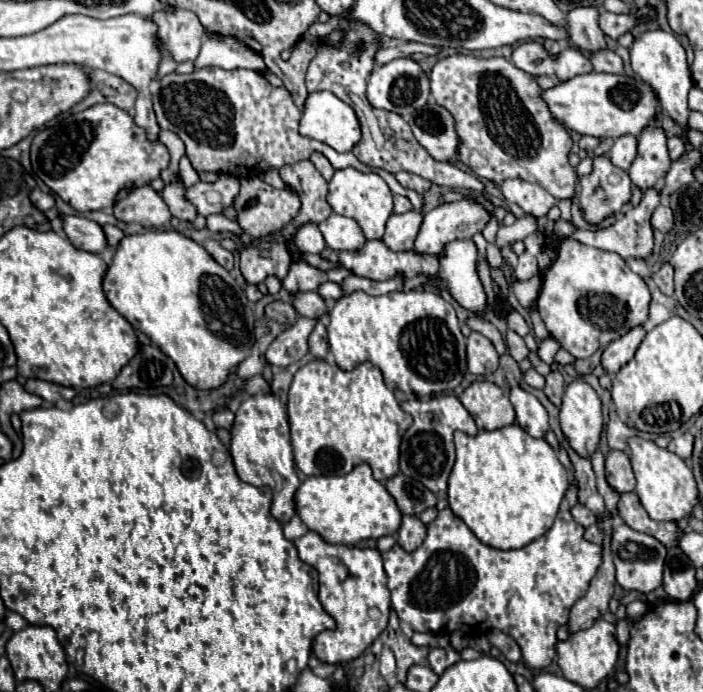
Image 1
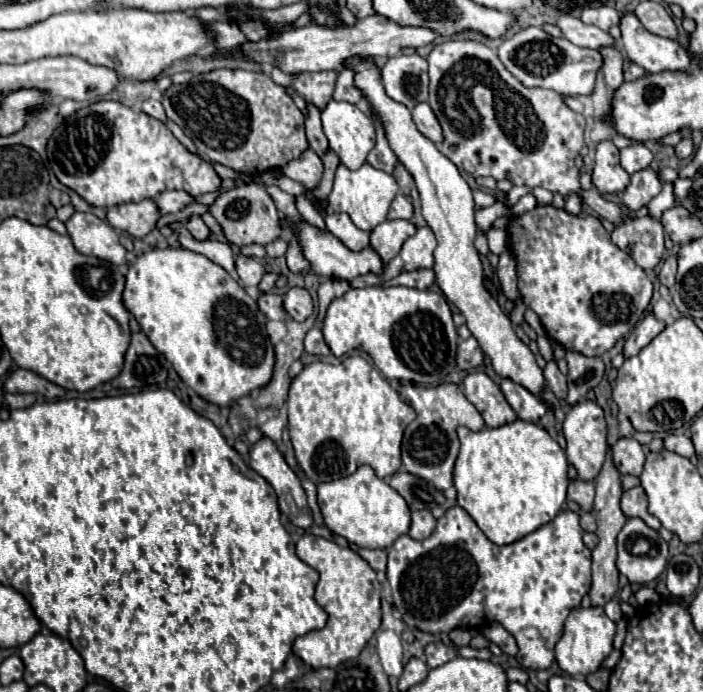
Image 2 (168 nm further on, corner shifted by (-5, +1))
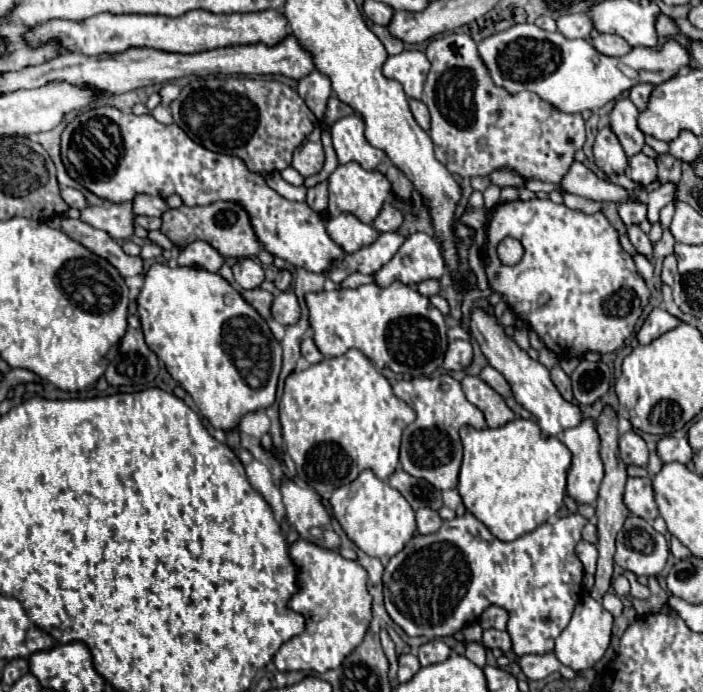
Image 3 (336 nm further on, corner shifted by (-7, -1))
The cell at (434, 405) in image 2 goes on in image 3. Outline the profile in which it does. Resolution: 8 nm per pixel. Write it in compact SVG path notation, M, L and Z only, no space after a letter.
M450 375L440 377L418 377L410 381L400 381L393 386L394 394L416 411L416 421L404 429L400 463L406 473L418 479L430 481L436 489L454 489L458 483L458 471L462 463L462 443L458 429L470 425L474 429L484 429L486 419L478 407L474 407L464 391L460 381Z

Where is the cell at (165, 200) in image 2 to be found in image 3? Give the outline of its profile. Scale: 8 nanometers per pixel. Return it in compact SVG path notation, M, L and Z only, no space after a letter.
M138 195L134 199L134 213L148 217L162 217L168 211L168 203L160 195Z

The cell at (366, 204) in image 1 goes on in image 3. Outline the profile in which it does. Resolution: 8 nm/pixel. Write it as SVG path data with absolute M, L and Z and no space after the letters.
M346 163L346 165L338 165L336 171L328 177L328 191L330 191L328 211L332 217L340 213L352 213L362 223L370 225L378 217L388 195L392 193L392 185L386 179L386 175L382 175L380 171L366 171L358 163Z

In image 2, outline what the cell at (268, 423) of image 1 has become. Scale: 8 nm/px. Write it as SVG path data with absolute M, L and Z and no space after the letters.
M264 437L252 447L250 467L272 485L278 497L280 511L284 515L290 517L296 511L296 515L290 517L290 521L296 527L306 529L312 525L312 511L306 503L306 493L302 489L302 483L298 475L288 467L284 455L278 451L272 439Z

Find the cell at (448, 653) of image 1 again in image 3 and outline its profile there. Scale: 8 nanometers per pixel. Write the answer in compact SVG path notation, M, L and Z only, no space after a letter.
M436 639L436 641L428 641L428 643L420 645L418 659L420 659L420 665L426 667L426 665L434 665L434 663L446 661L450 657L450 653L452 653L452 649L444 641Z

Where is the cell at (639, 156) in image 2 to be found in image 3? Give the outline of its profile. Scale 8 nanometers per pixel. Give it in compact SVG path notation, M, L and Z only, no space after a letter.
M636 153L628 159L630 163L630 179L638 181L642 185L656 179L656 161L652 157L646 157L644 153Z

